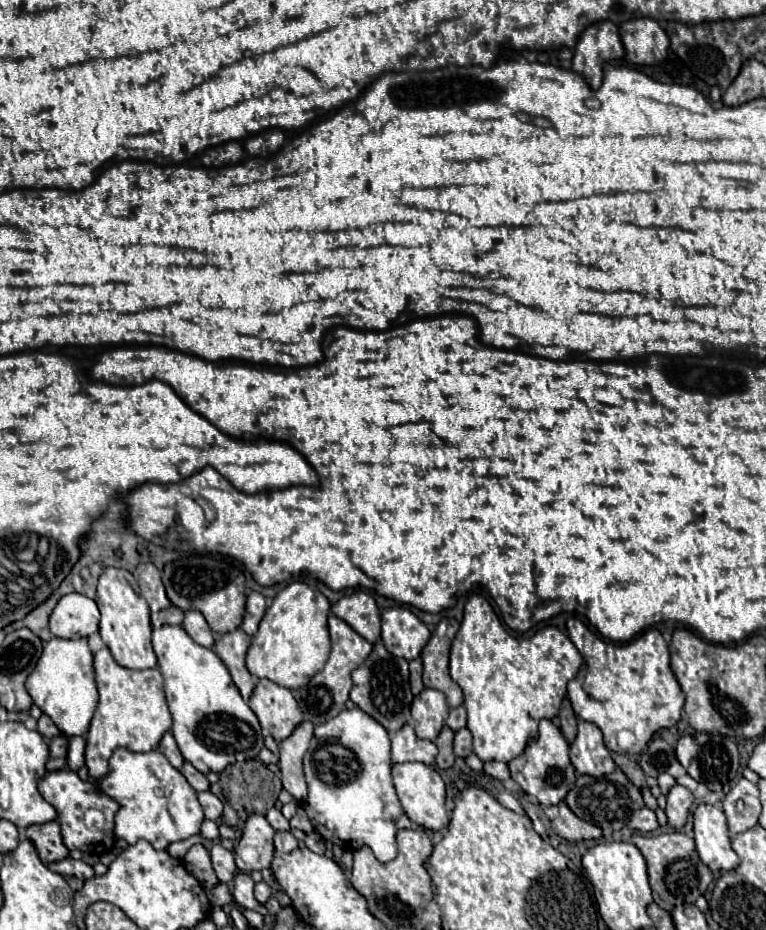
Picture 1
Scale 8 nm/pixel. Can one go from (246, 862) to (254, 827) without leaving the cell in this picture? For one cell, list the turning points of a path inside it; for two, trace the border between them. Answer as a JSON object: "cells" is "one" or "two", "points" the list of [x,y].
{"cells":"one","points":[[242,844]]}

